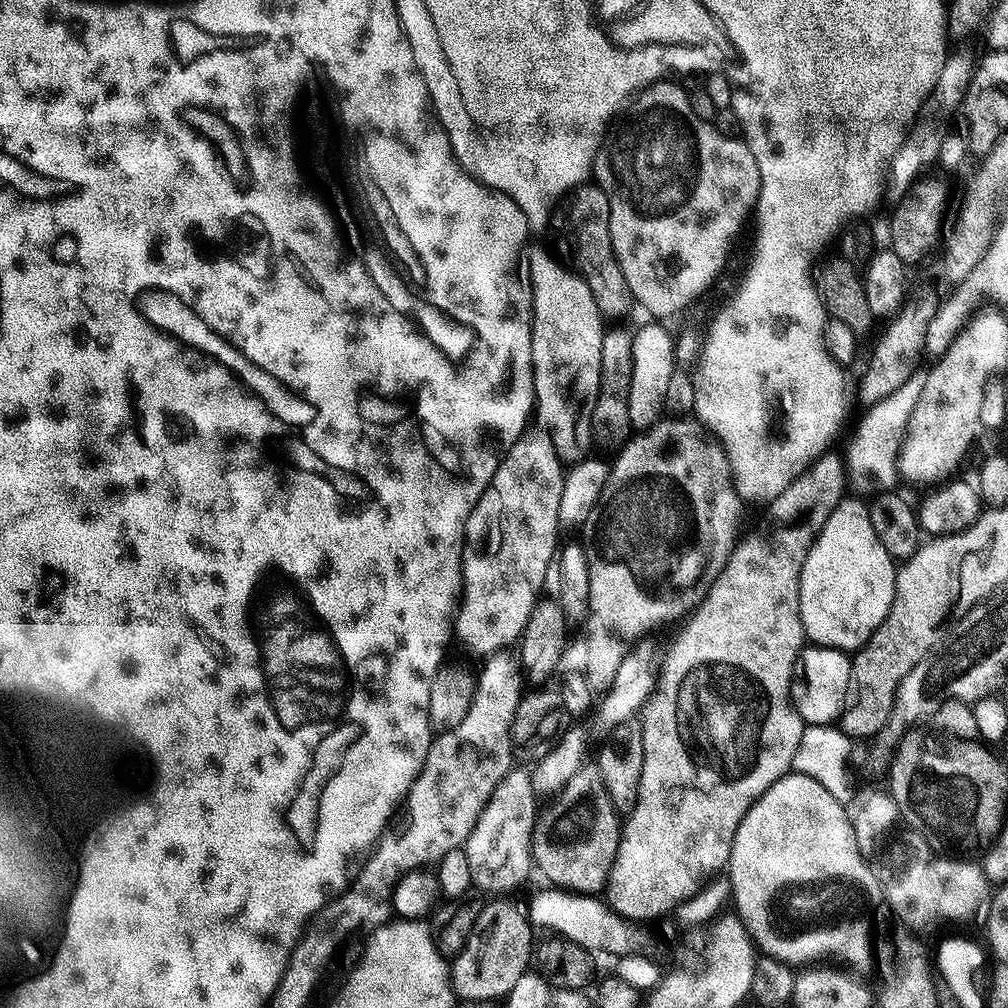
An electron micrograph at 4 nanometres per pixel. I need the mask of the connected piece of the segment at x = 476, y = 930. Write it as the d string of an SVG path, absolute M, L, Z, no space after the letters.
M492 898L485 903L464 948L451 961L452 991L466 1002L499 1001L507 997L508 992L514 990L518 978L522 978L522 974L529 971L533 963L534 925L521 905L519 908L514 901L504 899L508 898Z

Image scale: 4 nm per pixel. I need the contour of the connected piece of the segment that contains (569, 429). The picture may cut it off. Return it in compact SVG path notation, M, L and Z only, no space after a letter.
M531 248L526 252L526 283L532 289L532 377L536 391L534 420L548 431L547 443L558 454L561 464L571 466L588 459L593 451L592 415L600 397L606 317L579 271L571 267L568 269L544 248Z

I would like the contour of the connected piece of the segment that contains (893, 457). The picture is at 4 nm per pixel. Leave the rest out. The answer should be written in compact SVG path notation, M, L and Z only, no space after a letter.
M913 378L904 383L890 398L882 398L882 402L871 405L868 414L861 420L860 429L856 432L856 441L852 444L852 457L846 460L850 473L850 484L857 488L859 495L872 498L877 494L888 494L893 491L892 479L898 476L898 461L905 443L905 433L908 430L908 420L912 417L914 406L924 389L919 379Z

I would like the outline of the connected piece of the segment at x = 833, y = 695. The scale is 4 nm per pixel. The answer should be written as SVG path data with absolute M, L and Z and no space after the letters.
M806 646L801 650L792 675L792 704L805 725L831 725L839 721L853 688L852 656L849 653L819 646Z

